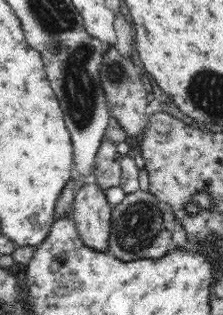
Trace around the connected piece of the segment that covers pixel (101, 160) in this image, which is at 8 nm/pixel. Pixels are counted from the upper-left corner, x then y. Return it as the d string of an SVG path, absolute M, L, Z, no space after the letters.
M105 139L97 152L97 172L93 182L101 189L121 184L121 159L123 155L117 151L115 142Z

